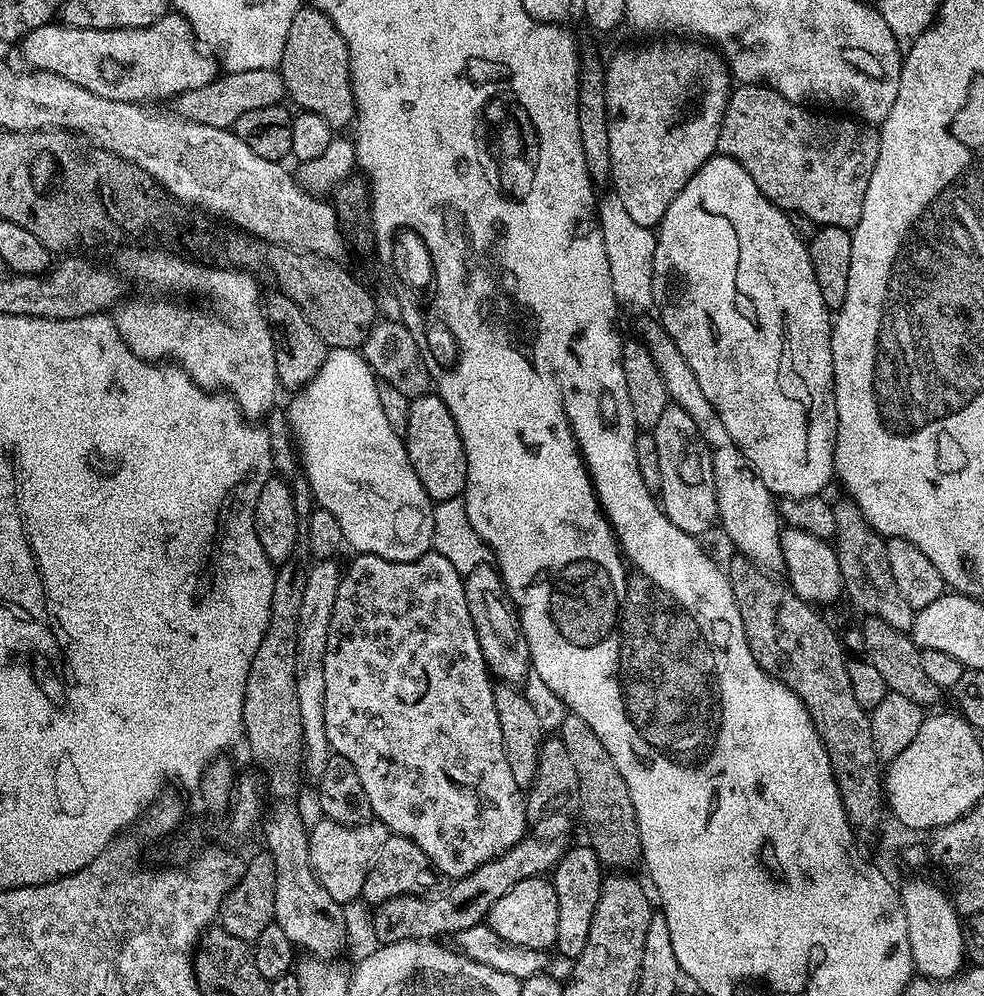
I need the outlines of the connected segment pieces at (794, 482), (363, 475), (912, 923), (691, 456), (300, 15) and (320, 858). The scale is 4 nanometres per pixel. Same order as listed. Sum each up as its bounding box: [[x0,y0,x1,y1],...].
[[652,154,836,497],[288,348,434,562],[899,880,964,980],[654,403,718,538],[278,6,356,130],[308,818,389,906]]

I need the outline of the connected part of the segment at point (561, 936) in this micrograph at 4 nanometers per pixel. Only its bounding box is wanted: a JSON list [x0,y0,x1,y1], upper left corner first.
[550,846,602,958]

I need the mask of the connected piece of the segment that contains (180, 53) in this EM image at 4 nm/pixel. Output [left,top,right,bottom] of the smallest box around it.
[22,12,218,103]

